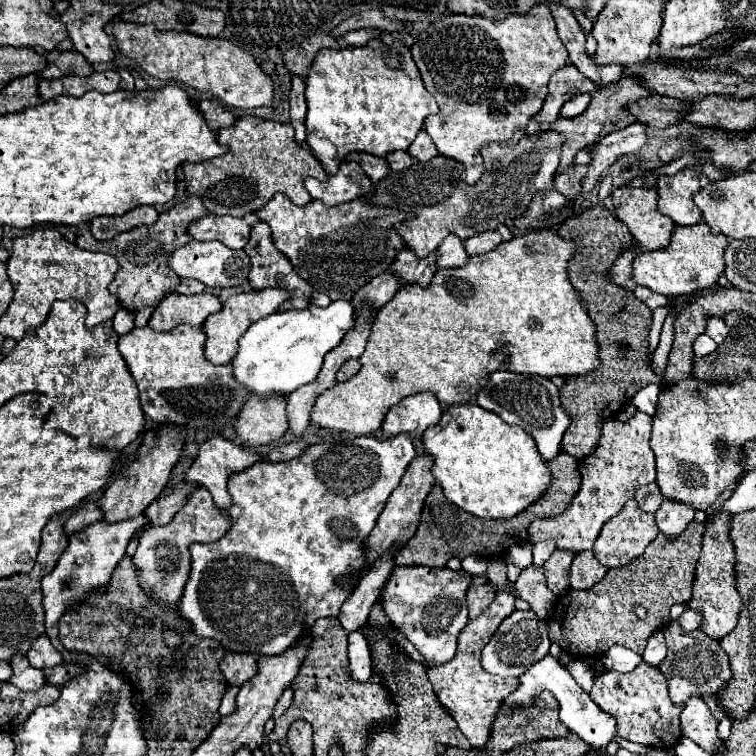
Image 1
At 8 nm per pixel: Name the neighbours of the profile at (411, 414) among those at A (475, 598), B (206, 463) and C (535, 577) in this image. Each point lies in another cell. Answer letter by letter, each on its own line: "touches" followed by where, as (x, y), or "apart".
A: apart
B: touches (402, 433)
C: apart

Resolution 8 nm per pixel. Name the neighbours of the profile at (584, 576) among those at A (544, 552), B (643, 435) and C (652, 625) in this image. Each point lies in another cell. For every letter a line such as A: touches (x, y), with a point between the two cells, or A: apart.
A: apart
B: touches (582, 551)
C: touches (591, 586)

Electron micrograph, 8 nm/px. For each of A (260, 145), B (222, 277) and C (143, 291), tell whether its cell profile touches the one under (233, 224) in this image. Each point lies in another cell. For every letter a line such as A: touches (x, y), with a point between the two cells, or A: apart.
A: touches (226, 214)
B: touches (219, 241)
C: touches (192, 223)

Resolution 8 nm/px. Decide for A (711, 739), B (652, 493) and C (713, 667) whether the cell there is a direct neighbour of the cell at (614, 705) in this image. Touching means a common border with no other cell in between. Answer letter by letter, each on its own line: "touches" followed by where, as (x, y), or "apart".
A: touches (680, 721)
B: apart
C: touches (668, 689)

